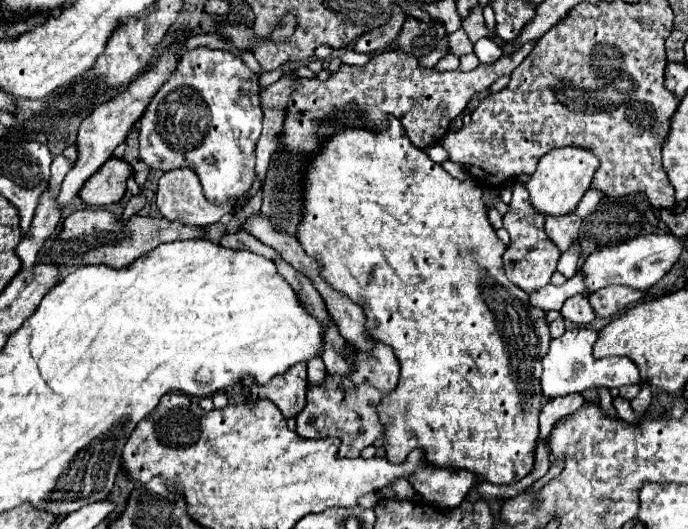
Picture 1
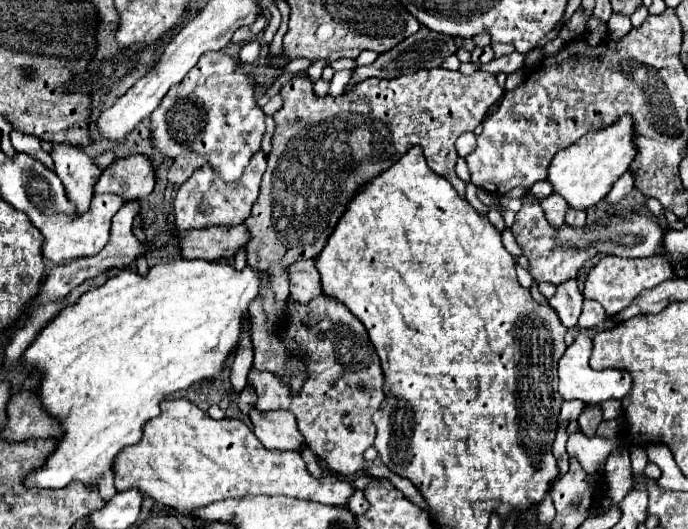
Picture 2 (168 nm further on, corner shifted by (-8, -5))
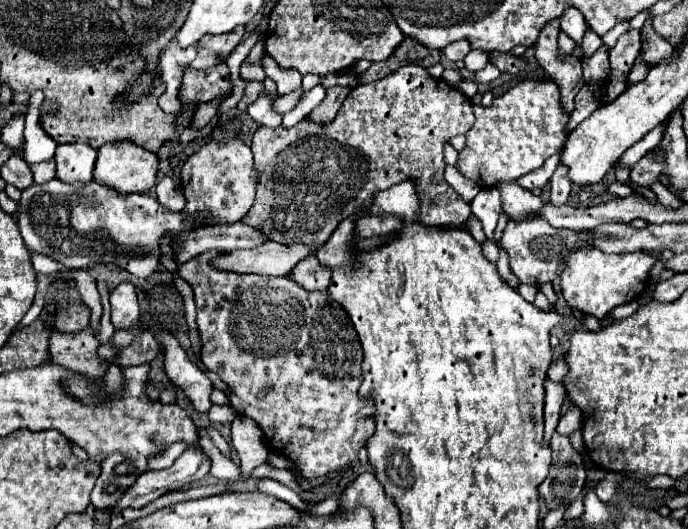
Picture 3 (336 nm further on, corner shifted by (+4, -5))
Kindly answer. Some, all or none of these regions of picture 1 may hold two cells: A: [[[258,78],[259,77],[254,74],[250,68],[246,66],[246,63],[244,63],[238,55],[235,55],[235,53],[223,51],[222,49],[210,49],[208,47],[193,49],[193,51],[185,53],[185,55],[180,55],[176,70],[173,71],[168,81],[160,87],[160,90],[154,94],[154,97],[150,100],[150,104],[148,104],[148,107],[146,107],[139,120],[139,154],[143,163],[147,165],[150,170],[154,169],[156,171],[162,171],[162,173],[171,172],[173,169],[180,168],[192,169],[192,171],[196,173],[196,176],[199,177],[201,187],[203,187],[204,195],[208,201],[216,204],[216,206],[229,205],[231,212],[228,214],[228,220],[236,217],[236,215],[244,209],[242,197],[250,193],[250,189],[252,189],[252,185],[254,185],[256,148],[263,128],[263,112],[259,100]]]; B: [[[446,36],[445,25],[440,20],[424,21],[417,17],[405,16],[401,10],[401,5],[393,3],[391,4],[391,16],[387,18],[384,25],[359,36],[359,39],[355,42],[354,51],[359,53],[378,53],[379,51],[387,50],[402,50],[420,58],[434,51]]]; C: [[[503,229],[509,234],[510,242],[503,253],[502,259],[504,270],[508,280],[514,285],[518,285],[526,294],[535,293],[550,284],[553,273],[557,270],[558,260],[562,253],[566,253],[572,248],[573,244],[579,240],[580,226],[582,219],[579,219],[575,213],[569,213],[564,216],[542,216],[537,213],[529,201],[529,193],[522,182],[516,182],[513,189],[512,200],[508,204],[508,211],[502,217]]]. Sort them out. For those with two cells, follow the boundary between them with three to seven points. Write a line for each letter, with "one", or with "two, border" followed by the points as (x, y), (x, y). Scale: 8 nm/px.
A: one
B: two, border (405, 16), (398, 39), (381, 50)
C: two, border (545, 216), (544, 231), (560, 254)

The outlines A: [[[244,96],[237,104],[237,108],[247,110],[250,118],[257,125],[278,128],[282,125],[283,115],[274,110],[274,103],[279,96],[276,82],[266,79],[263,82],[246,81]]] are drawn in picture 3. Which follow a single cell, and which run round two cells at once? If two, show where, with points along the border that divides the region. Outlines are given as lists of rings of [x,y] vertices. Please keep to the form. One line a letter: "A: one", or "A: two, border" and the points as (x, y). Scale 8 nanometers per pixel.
A: two, border (263, 82), (263, 92), (247, 109)

